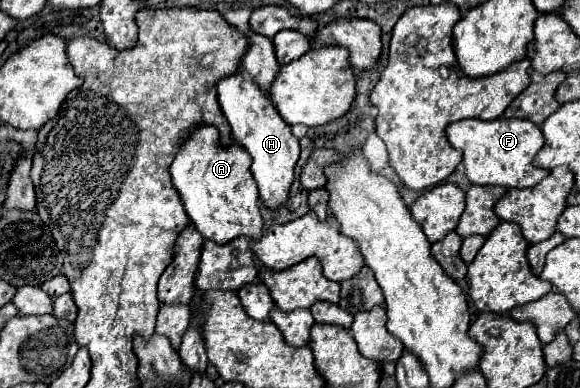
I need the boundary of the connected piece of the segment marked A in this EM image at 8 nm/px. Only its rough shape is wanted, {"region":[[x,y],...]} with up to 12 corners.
{"region":[[193,130],[169,174],[205,240],[261,238],[239,142]]}

